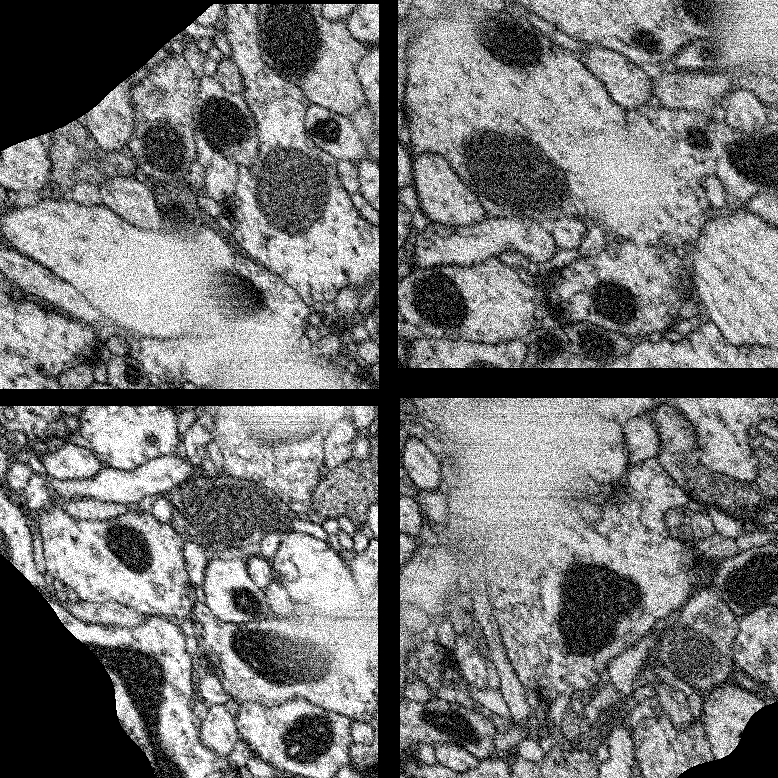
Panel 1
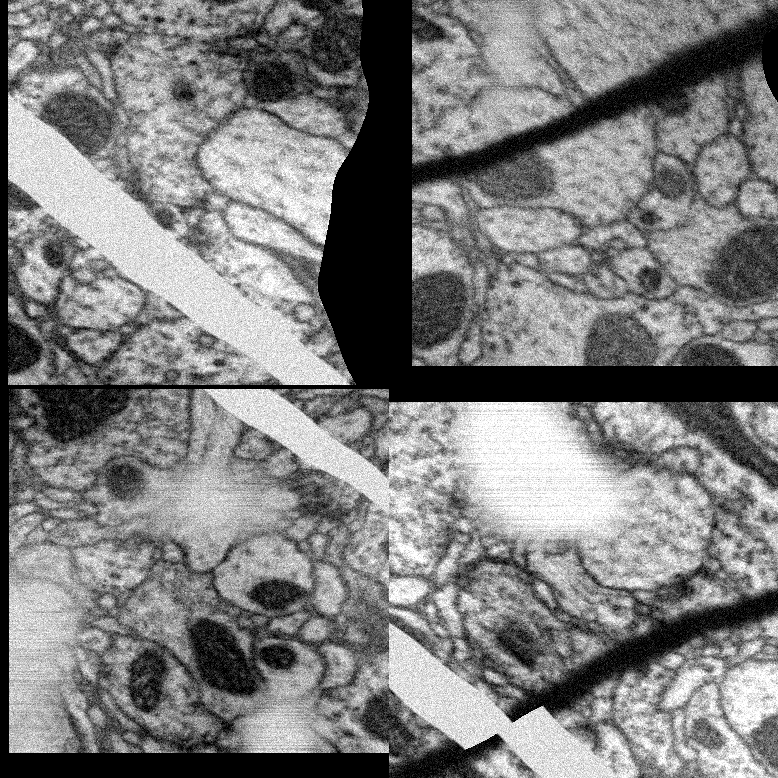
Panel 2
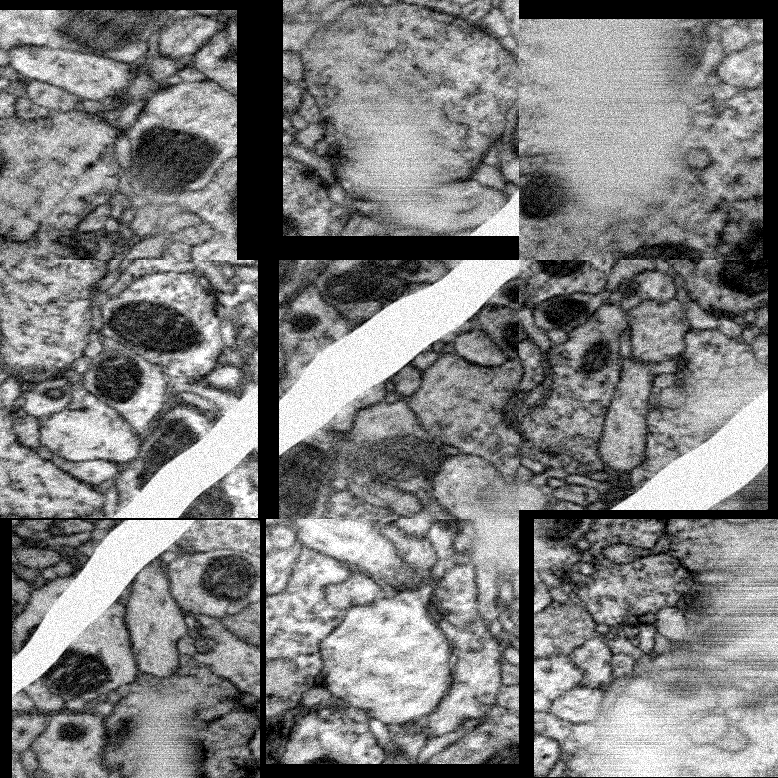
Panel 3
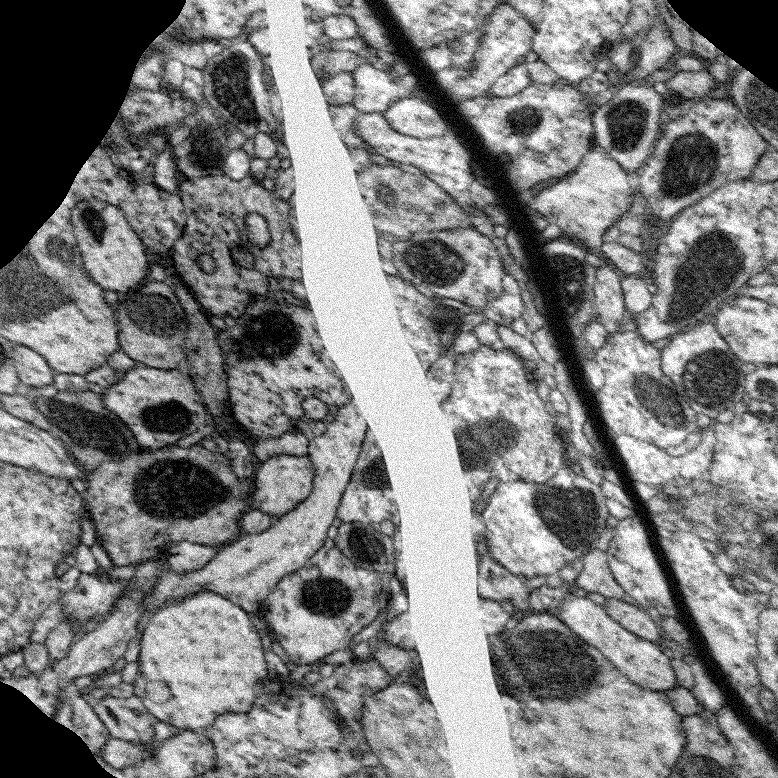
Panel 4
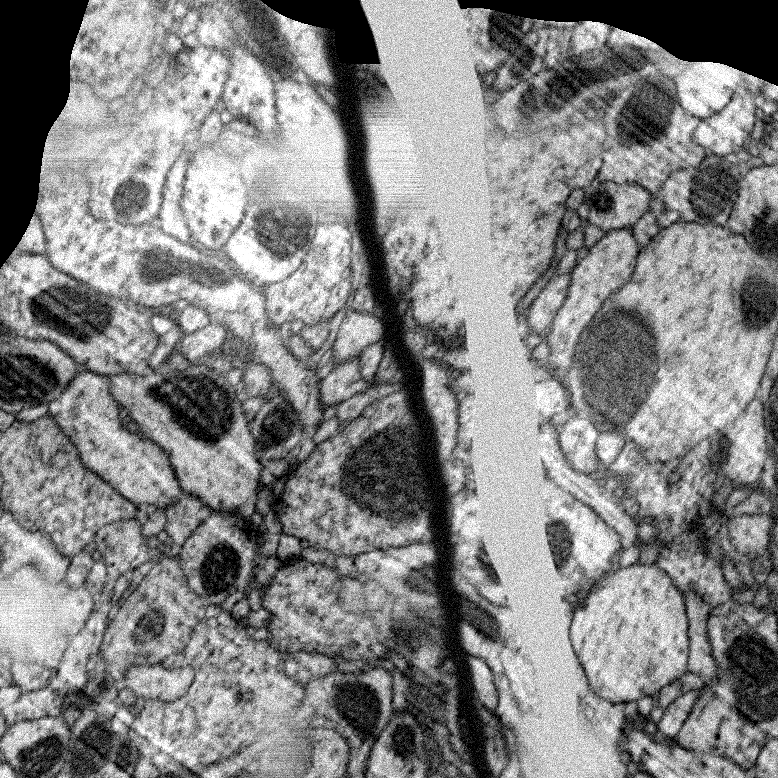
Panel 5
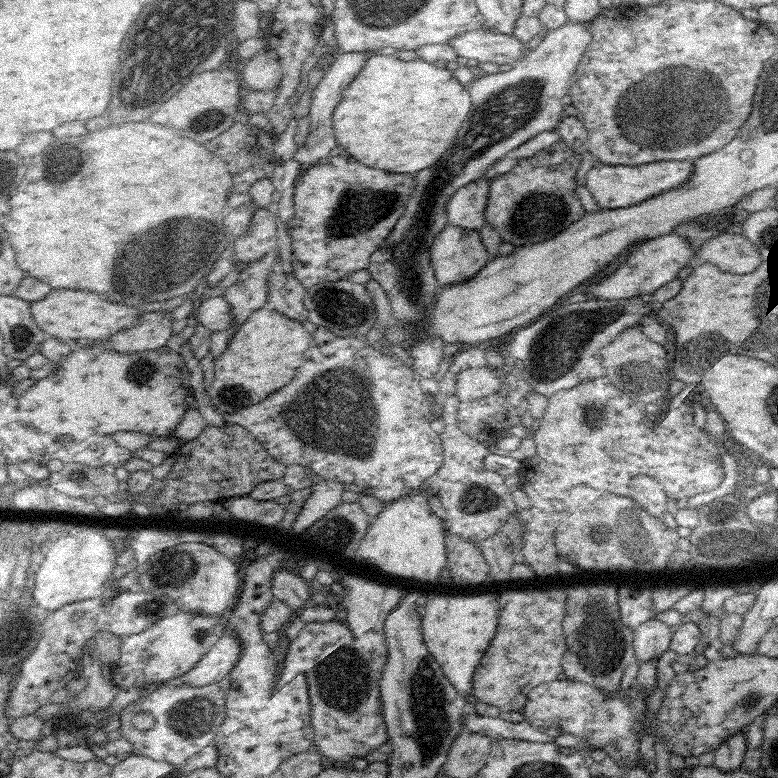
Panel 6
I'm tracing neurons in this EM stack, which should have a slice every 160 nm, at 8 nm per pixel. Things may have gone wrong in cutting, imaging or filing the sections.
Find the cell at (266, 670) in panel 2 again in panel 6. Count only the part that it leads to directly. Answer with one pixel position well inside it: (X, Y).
(462, 616)

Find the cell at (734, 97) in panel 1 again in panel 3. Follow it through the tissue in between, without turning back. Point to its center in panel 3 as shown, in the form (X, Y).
(748, 68)

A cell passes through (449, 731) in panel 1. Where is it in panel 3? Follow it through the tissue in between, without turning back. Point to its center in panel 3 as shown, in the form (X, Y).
(595, 655)

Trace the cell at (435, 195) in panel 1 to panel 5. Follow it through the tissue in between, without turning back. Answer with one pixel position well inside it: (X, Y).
(608, 265)

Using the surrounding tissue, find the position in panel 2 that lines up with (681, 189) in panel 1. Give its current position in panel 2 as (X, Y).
(760, 531)

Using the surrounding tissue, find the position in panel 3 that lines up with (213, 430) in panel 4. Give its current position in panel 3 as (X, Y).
(760, 329)

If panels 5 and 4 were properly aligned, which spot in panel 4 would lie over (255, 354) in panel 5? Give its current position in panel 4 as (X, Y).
(587, 349)

